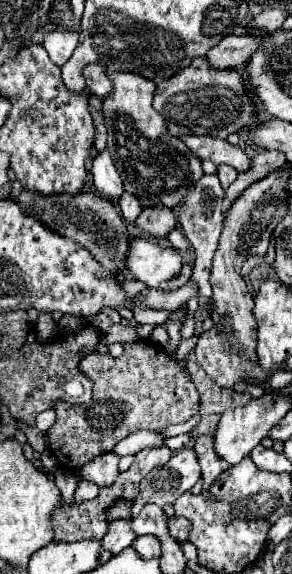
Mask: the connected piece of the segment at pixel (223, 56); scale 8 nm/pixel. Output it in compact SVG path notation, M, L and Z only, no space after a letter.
M229 34L217 46L213 46L213 50L205 54L205 58L213 68L221 68L221 70L241 68L245 66L245 62L251 58L251 54L257 50L259 44L261 44L261 38Z

